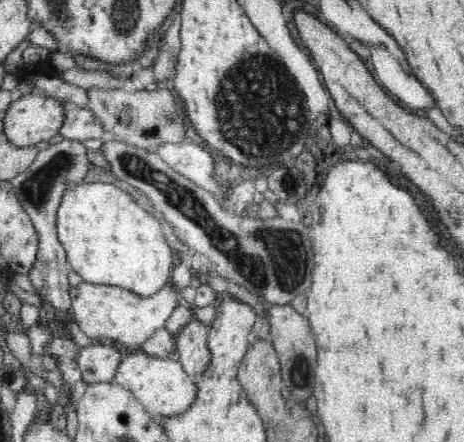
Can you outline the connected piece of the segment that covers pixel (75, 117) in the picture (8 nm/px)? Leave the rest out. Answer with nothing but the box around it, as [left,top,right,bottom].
[59,106,103,141]

